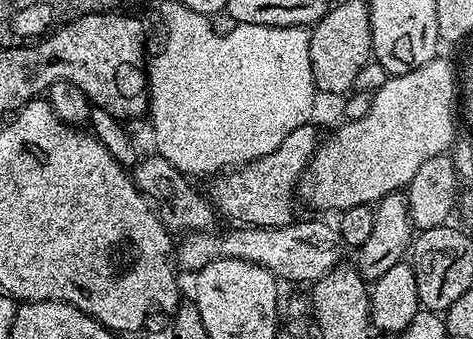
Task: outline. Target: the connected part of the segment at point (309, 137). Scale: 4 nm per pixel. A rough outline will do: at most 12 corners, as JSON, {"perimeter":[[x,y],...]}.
{"perimeter":[[314,125],[278,150],[213,175],[206,195],[228,222],[281,228],[297,215]]}

